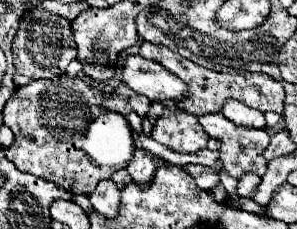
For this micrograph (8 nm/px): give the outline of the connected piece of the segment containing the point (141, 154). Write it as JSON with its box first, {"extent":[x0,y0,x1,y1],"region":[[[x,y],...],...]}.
{"extent":[127,149,155,185],"region":[[[137,149],[133,159],[127,165],[127,171],[131,173],[131,179],[139,185],[147,185],[153,179],[155,173],[155,163],[153,157],[145,149]]]}

